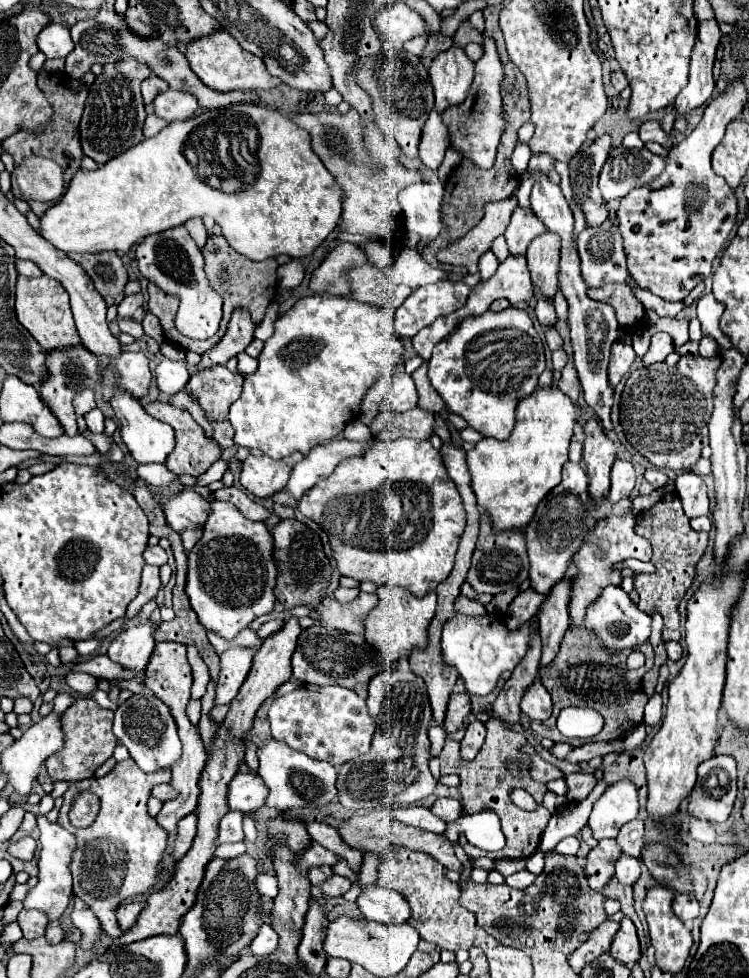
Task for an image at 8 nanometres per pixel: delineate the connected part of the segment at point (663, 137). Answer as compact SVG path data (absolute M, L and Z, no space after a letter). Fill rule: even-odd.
M644 121L642 127L640 127L640 139L642 139L644 143L654 141L654 143L666 145L666 149L672 147L672 141L670 141L670 137L662 131L660 121Z

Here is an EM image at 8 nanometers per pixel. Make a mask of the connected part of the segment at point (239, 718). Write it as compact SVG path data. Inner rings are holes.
M288 619L284 623L284 627L274 633L272 637L264 639L262 647L256 651L254 661L252 661L252 669L246 677L246 681L240 687L240 693L234 697L234 701L230 703L230 711L226 715L226 719L222 721L222 725L218 727L214 739L212 739L212 747L208 753L208 761L206 761L206 769L198 781L200 787L200 797L198 797L198 807L196 807L196 815L198 815L198 833L194 837L194 843L190 847L190 851L176 863L176 873L170 879L170 883L160 889L154 891L148 899L146 899L146 907L142 909L142 913L138 915L138 923L134 923L134 929L128 929L122 933L122 937L118 937L118 945L112 945L110 951L126 945L126 943L134 943L134 941L142 941L146 937L154 937L154 935L176 935L180 925L182 925L182 917L190 911L190 907L196 901L196 893L200 889L204 871L208 861L212 861L214 851L218 847L218 823L220 819L230 811L230 807L226 805L226 789L228 783L234 779L234 775L238 773L240 763L244 761L244 741L248 739L248 731L252 729L252 721L254 715L258 711L258 707L276 693L276 689L286 683L292 677L292 667L290 667L290 657L294 653L298 635L300 635L300 625L298 619Z

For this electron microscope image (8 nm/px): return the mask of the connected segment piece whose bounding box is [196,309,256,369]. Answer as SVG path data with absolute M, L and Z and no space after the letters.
M236 309L230 323L228 323L226 335L212 349L202 353L202 359L196 365L196 369L208 369L208 367L214 367L214 365L226 365L228 359L232 359L234 355L244 351L246 345L254 339L254 329L256 329L256 325L252 323L248 311Z

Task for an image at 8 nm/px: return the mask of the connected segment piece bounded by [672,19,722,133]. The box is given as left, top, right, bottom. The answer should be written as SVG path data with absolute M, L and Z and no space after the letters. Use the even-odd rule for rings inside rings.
M716 19L699 22L698 37L696 37L692 61L690 61L690 83L676 97L674 105L678 109L678 117L672 133L678 133L678 131L682 133L686 129L684 115L696 107L702 107L714 91L714 79L712 79L714 53L722 37L720 28L717 26Z

